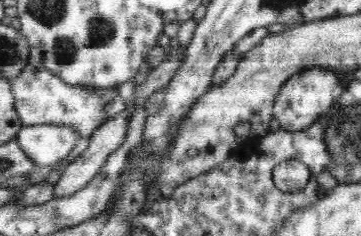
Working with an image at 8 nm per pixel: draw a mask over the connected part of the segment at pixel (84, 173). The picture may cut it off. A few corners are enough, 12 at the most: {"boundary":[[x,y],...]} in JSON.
{"boundary":[[123,110],[97,128],[85,152],[54,186],[69,197],[101,172],[124,145],[129,126]]}

